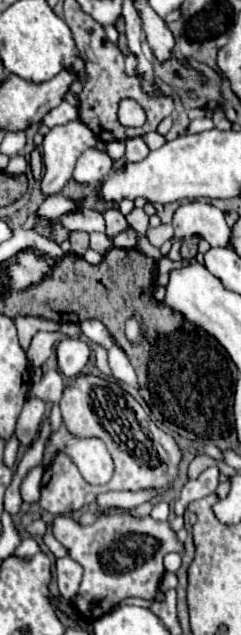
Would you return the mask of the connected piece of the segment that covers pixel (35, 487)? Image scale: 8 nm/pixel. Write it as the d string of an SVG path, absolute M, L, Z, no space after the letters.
M35 467L23 481L21 485L21 495L23 495L23 501L27 503L39 503L41 499L41 475L43 475L43 467Z

